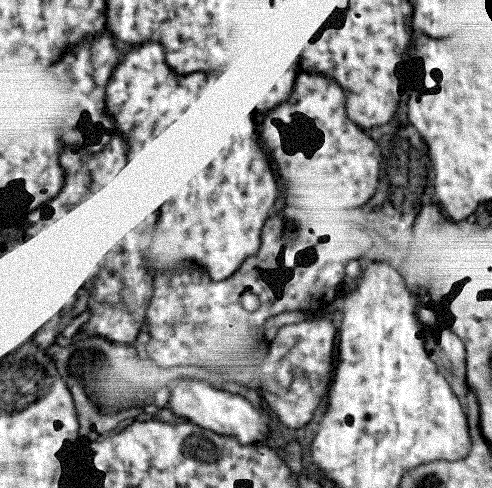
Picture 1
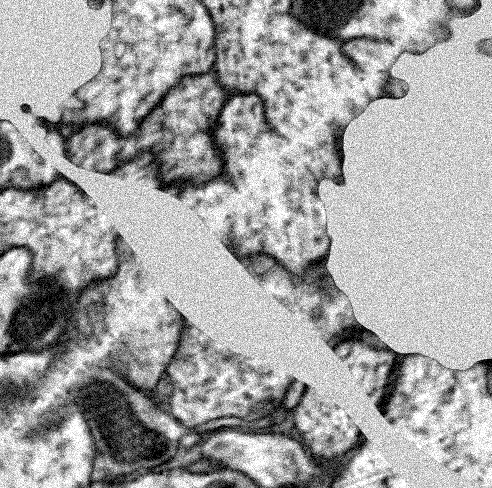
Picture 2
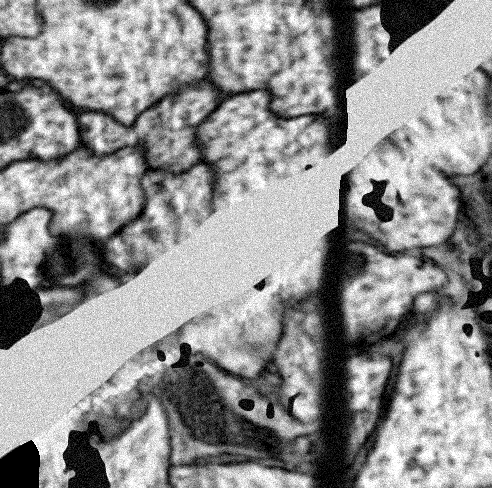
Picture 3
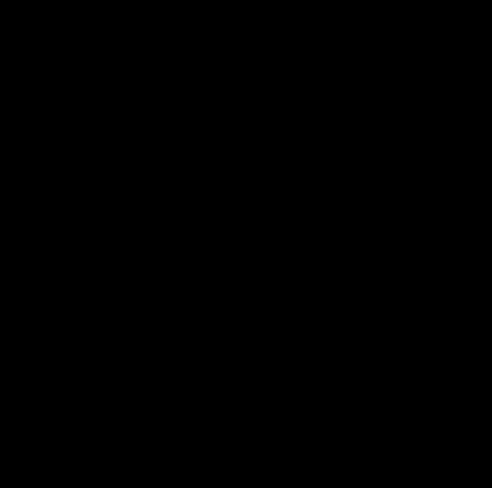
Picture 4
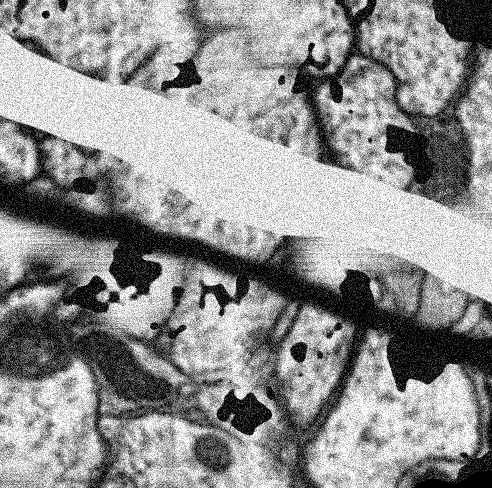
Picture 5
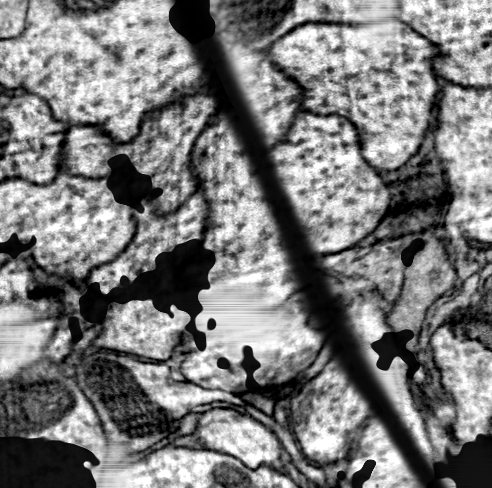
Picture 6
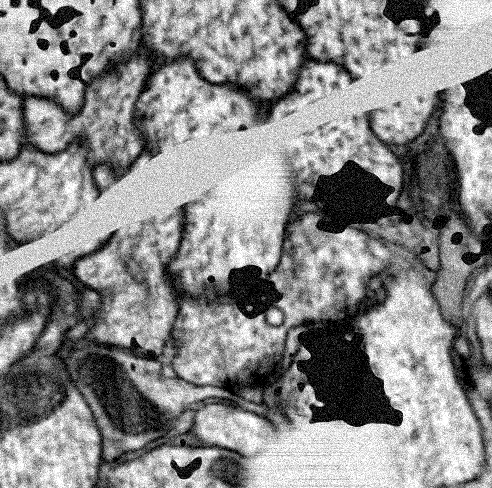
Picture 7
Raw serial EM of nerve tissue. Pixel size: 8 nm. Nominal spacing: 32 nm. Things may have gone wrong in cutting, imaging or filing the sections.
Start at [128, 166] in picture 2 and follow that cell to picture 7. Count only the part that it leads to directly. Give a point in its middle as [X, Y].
[46, 199]

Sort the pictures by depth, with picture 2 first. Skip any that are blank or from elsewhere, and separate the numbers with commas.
2, 5, 3, 1, 7, 6

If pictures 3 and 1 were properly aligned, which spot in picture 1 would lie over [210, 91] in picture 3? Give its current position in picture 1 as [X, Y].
[110, 39]

